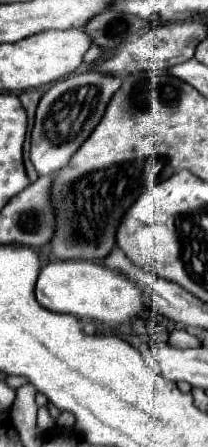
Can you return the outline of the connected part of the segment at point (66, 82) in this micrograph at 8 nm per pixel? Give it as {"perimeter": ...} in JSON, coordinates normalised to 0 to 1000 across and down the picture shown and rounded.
{"perimeter":[[[418,159],[389,168],[341,168],[322,177],[293,177],[207,208],[178,235],[168,284],[149,293],[149,365],[188,391],[255,391],[303,369],[322,369],[341,347],[466,284],[524,221],[572,199],[572,190],[582,177],[563,172],[514,172],[466,159]]]}

